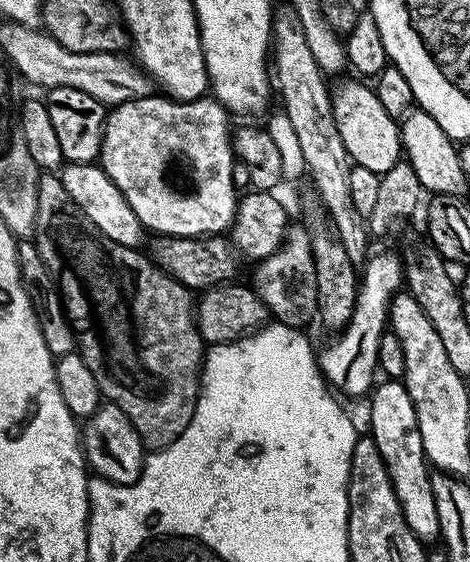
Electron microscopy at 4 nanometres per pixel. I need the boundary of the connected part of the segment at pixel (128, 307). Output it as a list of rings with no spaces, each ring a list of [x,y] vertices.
[[[43,174],[39,178],[39,193],[37,194],[37,218],[35,219],[35,231],[33,239],[37,250],[43,256],[43,259],[50,262],[52,265],[60,264],[59,272],[63,275],[65,283],[71,287],[71,292],[75,295],[75,300],[79,304],[87,303],[89,307],[95,311],[95,324],[99,327],[99,344],[103,347],[103,361],[91,364],[93,374],[99,383],[100,393],[110,403],[117,405],[129,418],[129,422],[137,430],[137,434],[142,438],[144,445],[148,449],[158,450],[172,444],[178,436],[189,426],[191,416],[195,413],[195,402],[199,398],[201,391],[201,369],[205,359],[205,343],[201,334],[198,332],[196,324],[196,313],[193,311],[193,296],[192,289],[187,288],[180,280],[175,279],[169,272],[163,271],[154,260],[146,255],[142,256],[142,251],[126,248],[117,242],[113,242],[108,236],[102,236],[95,228],[93,222],[89,222],[89,218],[84,212],[79,211],[79,208],[71,199],[65,190],[62,179],[55,174]]]

